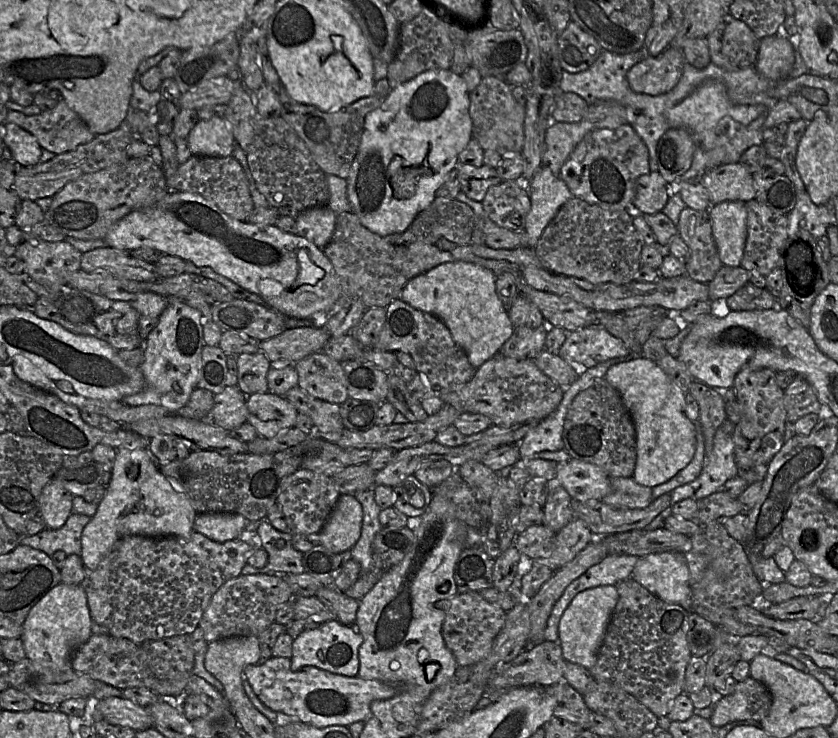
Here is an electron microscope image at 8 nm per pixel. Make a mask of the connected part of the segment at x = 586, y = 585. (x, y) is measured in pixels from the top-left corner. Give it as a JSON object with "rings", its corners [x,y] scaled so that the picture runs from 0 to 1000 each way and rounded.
{"rings":[[[747,751],[727,752],[683,787],[658,828],[650,851],[650,867],[659,870],[667,867],[668,839],[690,804],[714,794],[735,794],[742,787],[754,785],[754,775],[763,756]]]}

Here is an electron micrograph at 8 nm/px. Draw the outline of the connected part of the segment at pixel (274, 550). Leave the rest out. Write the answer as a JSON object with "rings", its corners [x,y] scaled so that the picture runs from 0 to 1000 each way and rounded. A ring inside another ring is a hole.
{"rings":[[[308,706],[307,724],[311,741],[320,749],[320,762],[314,770],[304,770],[294,764],[288,779],[320,778],[360,778],[363,775],[360,752],[347,736],[347,722],[334,721],[320,706]]]}

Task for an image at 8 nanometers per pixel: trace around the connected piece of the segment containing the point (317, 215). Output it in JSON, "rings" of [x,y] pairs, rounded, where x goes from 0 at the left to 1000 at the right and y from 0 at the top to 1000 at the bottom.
{"rings":[[[390,278],[364,283],[352,297],[354,317],[385,337],[396,322],[401,294]]]}

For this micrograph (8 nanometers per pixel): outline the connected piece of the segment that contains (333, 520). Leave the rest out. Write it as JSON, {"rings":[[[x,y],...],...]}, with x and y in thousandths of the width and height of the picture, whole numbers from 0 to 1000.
{"rings":[[[406,671],[381,721],[382,737],[396,749],[419,745],[431,724],[433,694],[426,676]]]}

